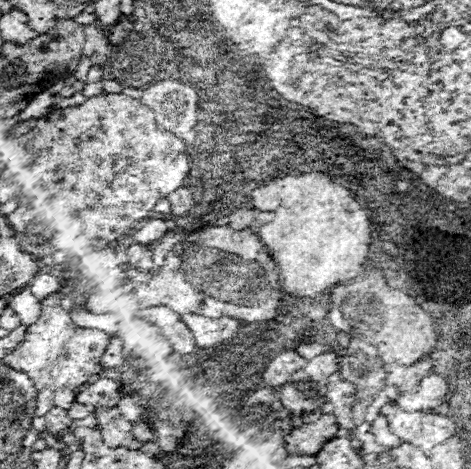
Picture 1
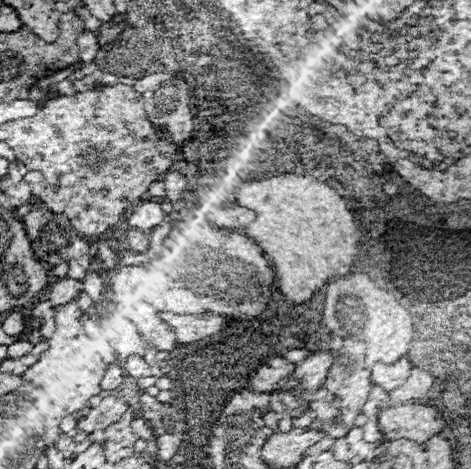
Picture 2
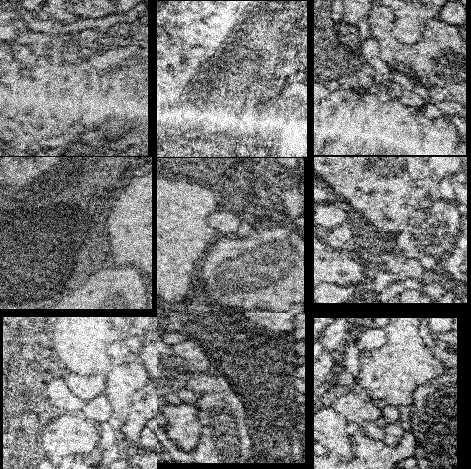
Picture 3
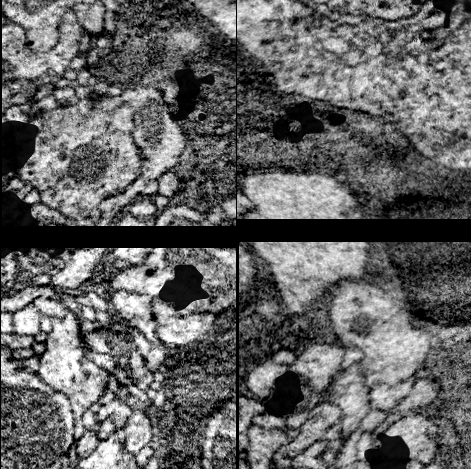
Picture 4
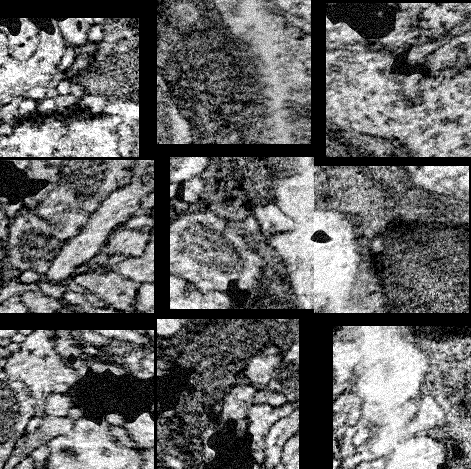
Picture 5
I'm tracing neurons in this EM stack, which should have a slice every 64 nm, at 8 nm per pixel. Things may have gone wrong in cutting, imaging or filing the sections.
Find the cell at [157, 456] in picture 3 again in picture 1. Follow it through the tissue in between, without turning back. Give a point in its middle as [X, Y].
[337, 460]

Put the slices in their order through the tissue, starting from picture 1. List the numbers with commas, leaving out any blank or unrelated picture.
1, 2, 3, 4, 5

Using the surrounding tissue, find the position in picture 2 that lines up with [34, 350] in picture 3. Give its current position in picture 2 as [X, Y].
[432, 342]

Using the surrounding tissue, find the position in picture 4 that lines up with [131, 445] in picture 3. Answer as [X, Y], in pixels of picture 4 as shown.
[339, 458]

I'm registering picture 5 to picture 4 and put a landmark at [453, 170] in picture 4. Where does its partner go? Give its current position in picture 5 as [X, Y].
[437, 200]

